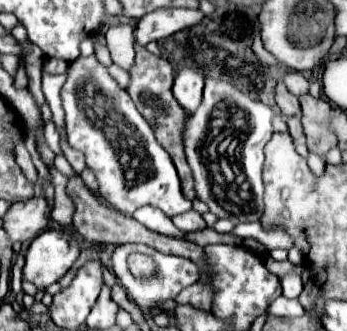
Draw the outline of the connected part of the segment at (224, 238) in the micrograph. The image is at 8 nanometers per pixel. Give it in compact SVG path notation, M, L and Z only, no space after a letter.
M206 227L206 229L189 232L186 235L186 240L194 242L202 247L208 244L231 244L231 245L243 245L243 239L239 237L232 236L229 233L218 233L214 229Z

